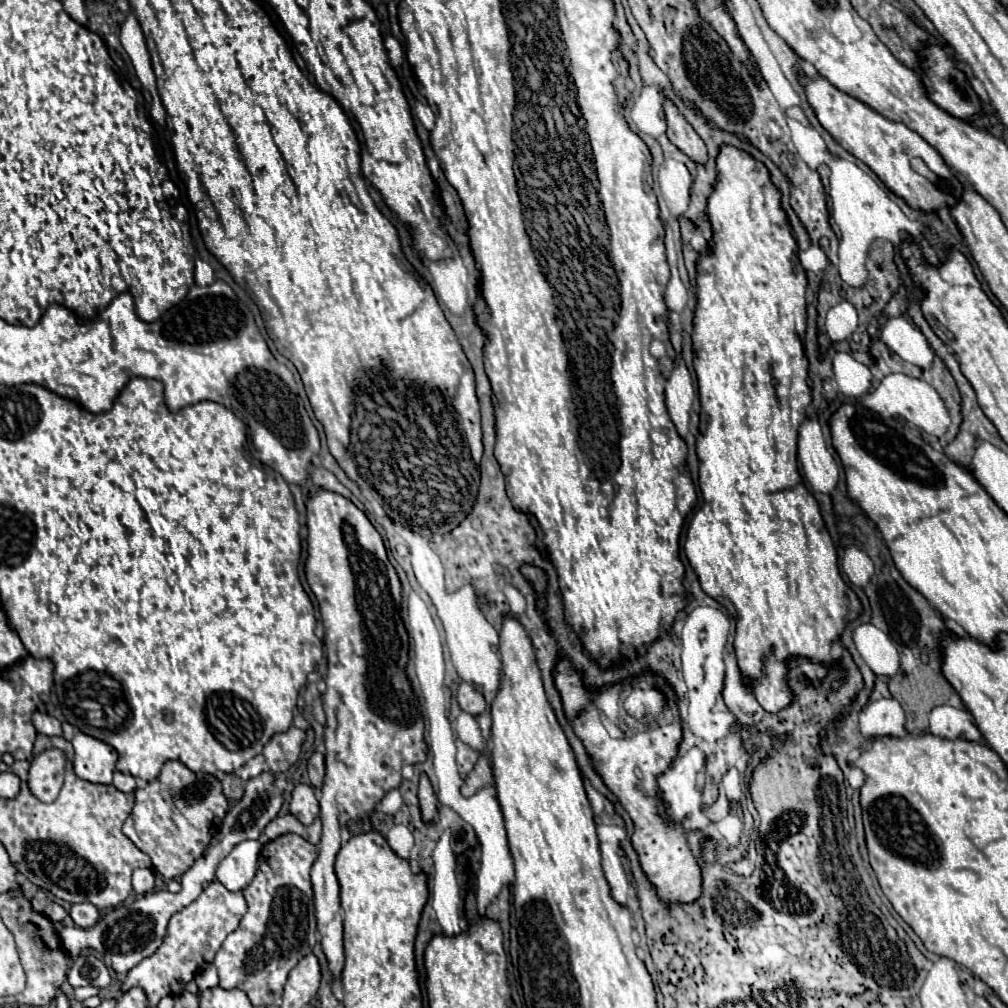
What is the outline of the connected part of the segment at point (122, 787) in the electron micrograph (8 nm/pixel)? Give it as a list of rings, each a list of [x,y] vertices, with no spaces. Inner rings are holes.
[[[115,771],[115,773],[113,773],[113,785],[115,785],[119,791],[125,791],[125,793],[135,791],[135,777],[125,775],[125,773],[121,773],[121,771]]]

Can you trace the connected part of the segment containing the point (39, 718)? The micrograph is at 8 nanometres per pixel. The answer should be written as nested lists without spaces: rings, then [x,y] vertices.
[[[35,713],[33,715],[33,723],[35,723],[35,729],[43,735],[62,736],[62,723],[59,723],[55,717],[51,715],[43,715],[43,713]]]

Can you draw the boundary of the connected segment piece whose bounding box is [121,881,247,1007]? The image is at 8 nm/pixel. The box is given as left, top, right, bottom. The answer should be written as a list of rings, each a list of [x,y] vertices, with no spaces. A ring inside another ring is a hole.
[[[213,881],[191,905],[187,905],[181,913],[175,913],[171,917],[159,949],[127,971],[121,991],[129,991],[133,987],[143,989],[149,1007],[157,1007],[157,1003],[167,995],[177,997],[185,989],[185,985],[197,975],[199,967],[205,967],[213,961],[215,951],[219,951],[223,939],[231,931],[235,931],[239,919],[245,913],[247,903],[243,899],[243,891],[231,893],[219,881]]]

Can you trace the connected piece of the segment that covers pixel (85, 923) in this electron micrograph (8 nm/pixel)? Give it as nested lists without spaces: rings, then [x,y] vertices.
[[[77,903],[77,905],[73,905],[71,911],[69,911],[69,915],[75,921],[75,925],[85,927],[85,929],[93,927],[97,923],[97,919],[99,919],[99,911],[91,903]]]

